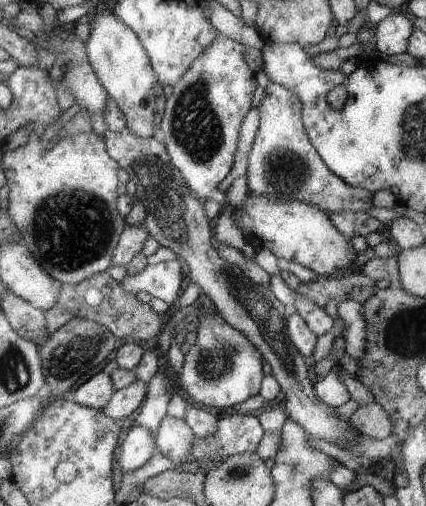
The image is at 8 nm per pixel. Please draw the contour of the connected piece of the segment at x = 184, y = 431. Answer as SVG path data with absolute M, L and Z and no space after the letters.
M167 412L157 435L158 451L170 456L179 465L190 459L195 437L194 430L184 418L171 416Z

